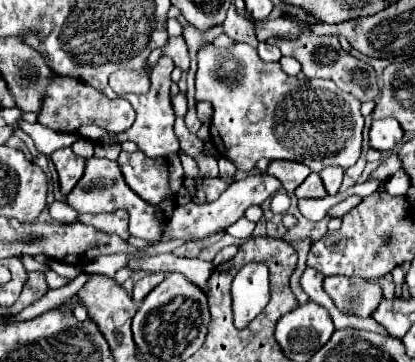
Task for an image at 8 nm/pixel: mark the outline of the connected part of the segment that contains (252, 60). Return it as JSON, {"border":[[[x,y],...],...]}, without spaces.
{"border":[[[211,44],[199,50],[199,70],[197,70],[197,94],[199,102],[207,100],[213,104],[211,120],[211,140],[217,150],[233,160],[239,170],[253,170],[257,160],[295,160],[309,166],[313,172],[321,172],[325,166],[349,168],[357,162],[361,152],[361,102],[355,96],[339,90],[331,80],[299,78],[283,72],[279,62],[263,62],[255,48],[249,44],[235,44],[233,48],[215,48]]]}

